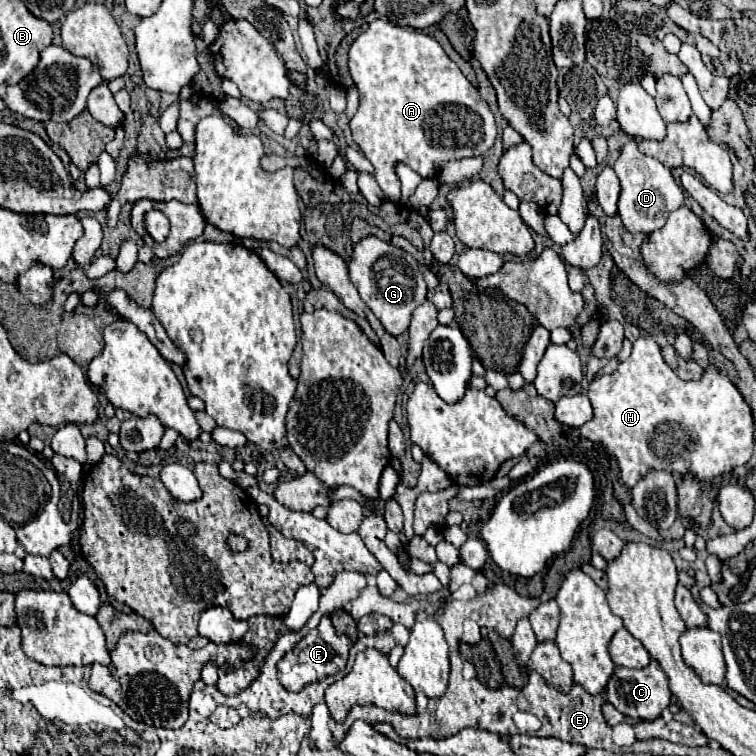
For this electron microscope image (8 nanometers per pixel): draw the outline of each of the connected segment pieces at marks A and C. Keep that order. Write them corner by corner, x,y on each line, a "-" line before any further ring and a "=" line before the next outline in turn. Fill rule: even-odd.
376,19
350,45
348,71
360,95
360,107
350,119
352,137
374,165
374,179
388,201
400,201
400,179
394,173
398,161
404,161
422,177
434,177
434,169
442,169
448,161
484,155
494,145
498,131
488,103
430,35
412,27
396,27
388,19
=
652,661
648,667
644,669
628,669
628,667
618,667
606,687
606,697
608,701
626,717
632,719
644,719
644,721
652,721
656,717
660,717
660,713
670,705
670,685
668,685
668,677
666,673
660,669
660,665
656,661

